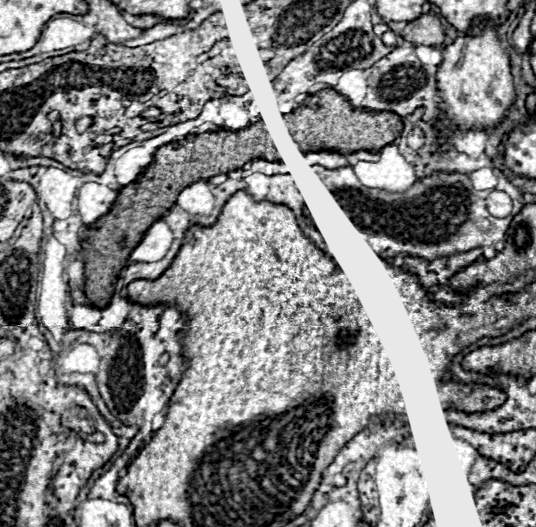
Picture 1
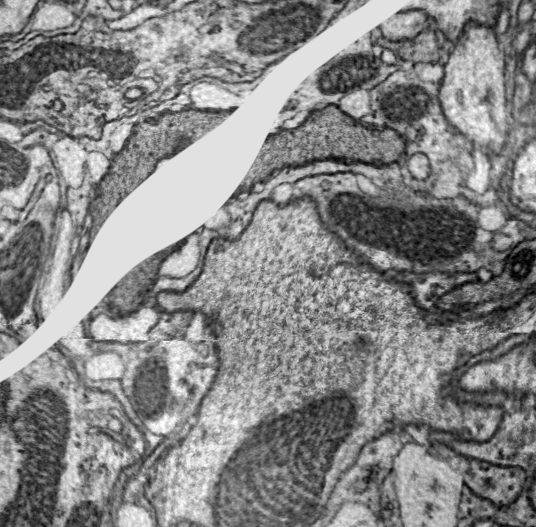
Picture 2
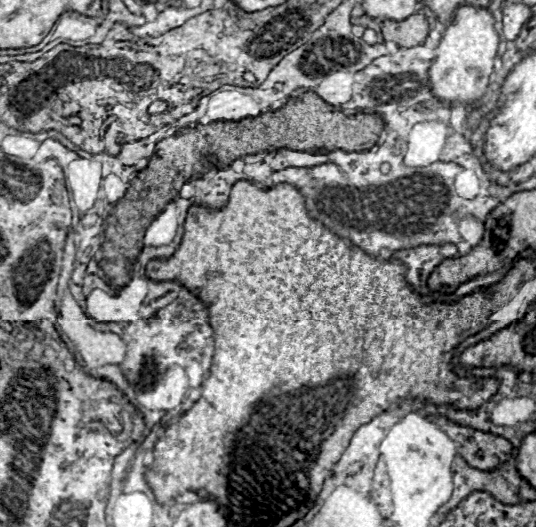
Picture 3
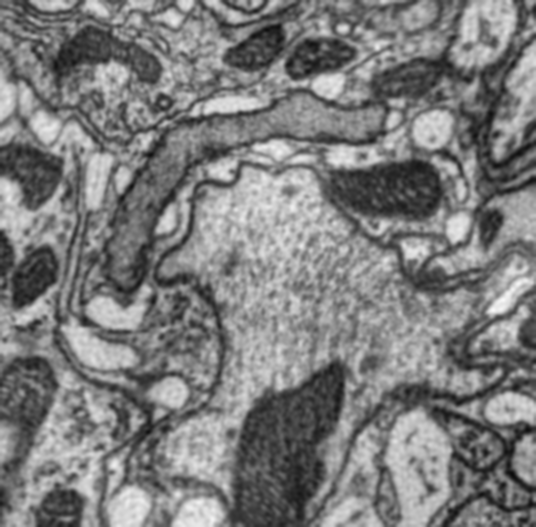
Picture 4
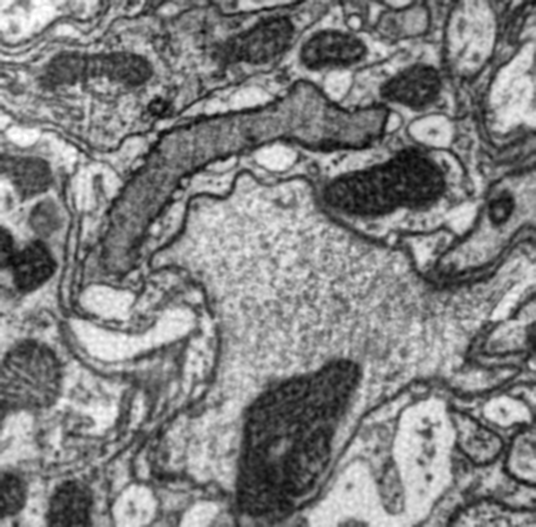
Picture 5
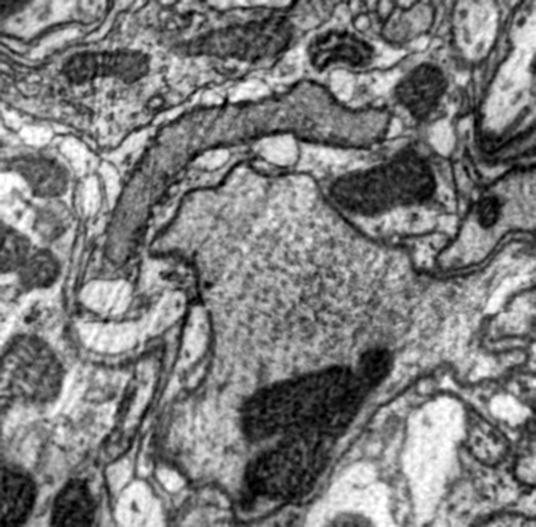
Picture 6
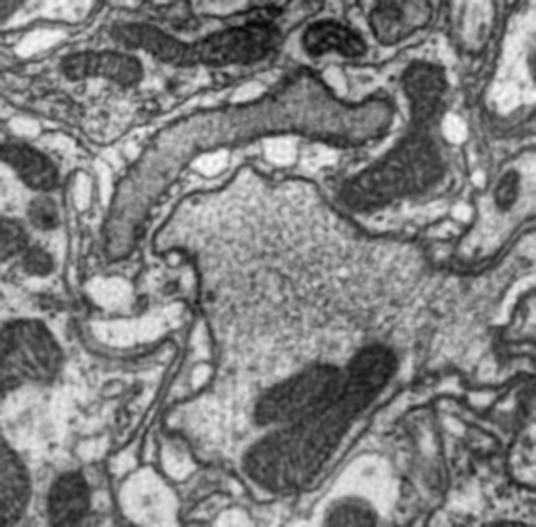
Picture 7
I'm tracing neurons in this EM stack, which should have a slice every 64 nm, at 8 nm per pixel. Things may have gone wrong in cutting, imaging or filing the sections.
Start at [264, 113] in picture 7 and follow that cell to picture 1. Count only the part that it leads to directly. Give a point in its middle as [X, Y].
[327, 122]

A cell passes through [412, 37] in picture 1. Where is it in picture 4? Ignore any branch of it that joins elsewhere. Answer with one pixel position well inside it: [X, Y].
[417, 17]

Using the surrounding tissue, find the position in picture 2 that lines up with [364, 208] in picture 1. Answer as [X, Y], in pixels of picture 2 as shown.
[363, 221]

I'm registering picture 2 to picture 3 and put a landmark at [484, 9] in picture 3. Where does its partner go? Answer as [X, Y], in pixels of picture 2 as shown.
[490, 19]

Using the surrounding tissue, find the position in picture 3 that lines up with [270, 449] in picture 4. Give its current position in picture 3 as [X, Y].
[269, 441]

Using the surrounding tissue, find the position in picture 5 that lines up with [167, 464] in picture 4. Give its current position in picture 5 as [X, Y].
[168, 468]

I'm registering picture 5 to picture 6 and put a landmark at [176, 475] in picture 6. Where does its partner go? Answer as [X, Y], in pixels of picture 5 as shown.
[180, 472]

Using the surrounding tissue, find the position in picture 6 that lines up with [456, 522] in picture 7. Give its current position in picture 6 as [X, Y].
[460, 519]

